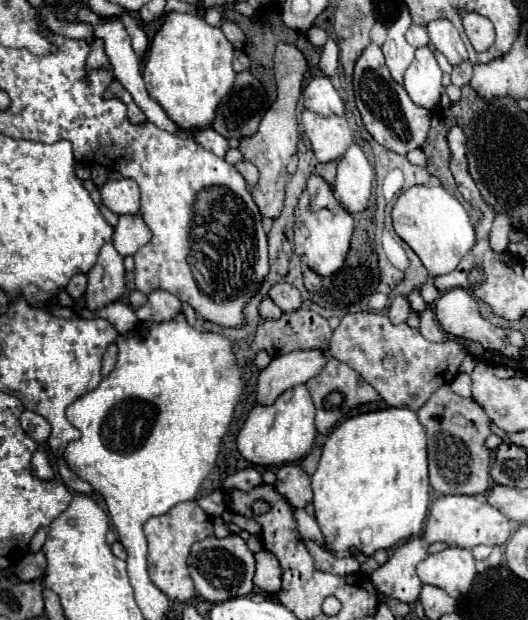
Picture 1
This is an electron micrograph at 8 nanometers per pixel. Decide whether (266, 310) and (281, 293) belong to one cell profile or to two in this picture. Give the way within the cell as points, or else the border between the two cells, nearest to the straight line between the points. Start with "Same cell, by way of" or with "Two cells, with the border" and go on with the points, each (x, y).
Two cells, with the border (269, 297), (282, 309), (283, 313)

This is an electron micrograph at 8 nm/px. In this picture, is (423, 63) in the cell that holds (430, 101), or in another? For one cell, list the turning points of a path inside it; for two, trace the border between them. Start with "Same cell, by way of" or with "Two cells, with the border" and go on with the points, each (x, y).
Same cell, by way of (428, 82)

